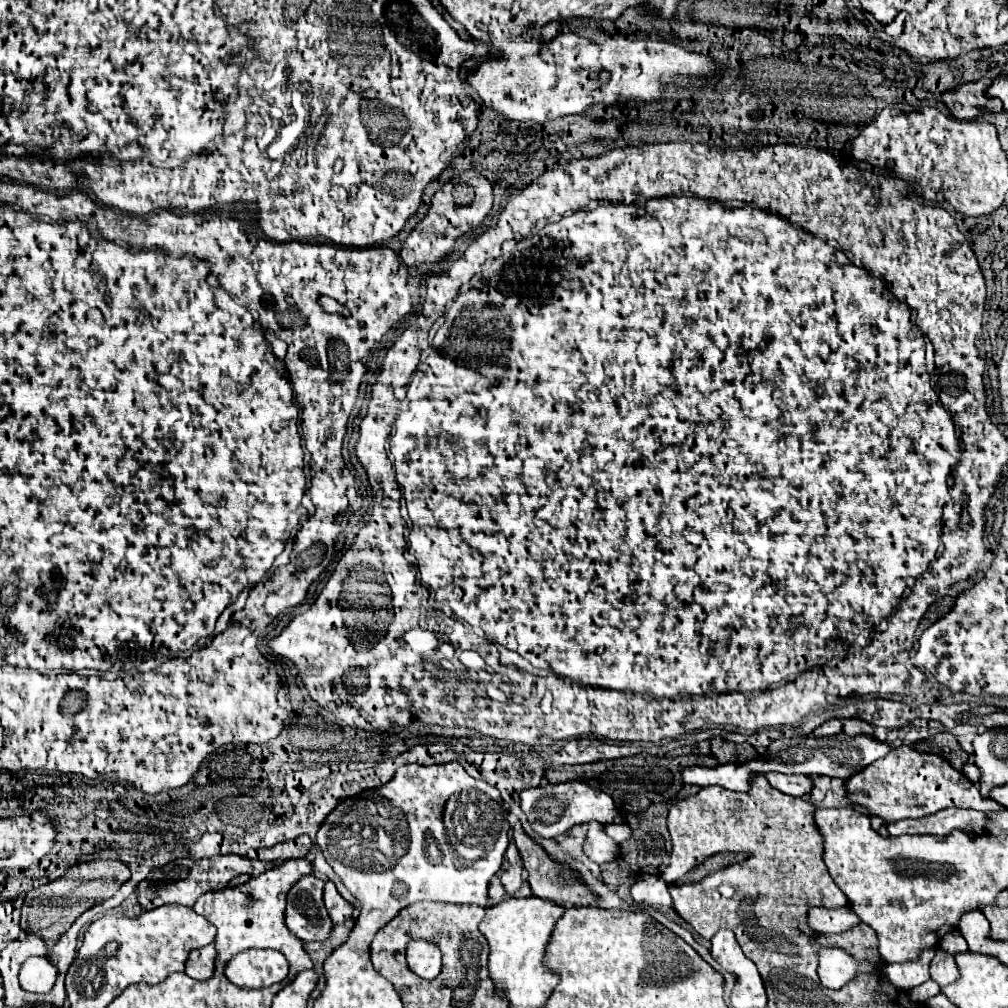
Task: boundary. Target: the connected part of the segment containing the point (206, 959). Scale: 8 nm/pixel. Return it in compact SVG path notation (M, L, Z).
M214 943L192 950L185 963L185 973L195 980L207 980L214 973L216 956Z

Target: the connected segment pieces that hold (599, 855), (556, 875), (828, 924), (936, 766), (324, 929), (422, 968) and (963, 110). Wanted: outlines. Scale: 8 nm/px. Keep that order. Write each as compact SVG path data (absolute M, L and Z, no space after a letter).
M590 822L588 836L584 840L584 854L596 864L606 864L612 862L620 854L620 850L618 844L602 832L602 826L598 822Z
M518 820L512 822L512 830L514 830L514 842L520 850L520 856L522 856L522 862L524 862L524 868L528 872L528 882L530 882L530 888L536 896L540 898L546 898L546 900L554 900L556 904L562 904L564 908L572 908L572 906L586 906L586 904L592 904L594 902L594 896L584 888L584 884L578 880L576 872L572 872L570 868L566 866L558 866L554 860L548 858L548 854L542 850L540 844L536 844L532 838L528 838L520 826Z
M812 908L808 912L808 926L816 932L816 934L838 934L844 932L852 926L856 926L860 922L860 918L848 908Z
M900 746L878 762L880 766L870 764L866 766L866 770L850 776L844 782L846 798L854 806L868 808L870 814L880 816L884 822L894 822L902 818L922 818L936 814L944 808L972 808L980 812L1002 808L998 802L982 798L978 788L938 754L918 752L916 748Z
M314 874L308 876L308 892L302 894L288 894L286 902L286 926L294 936L302 942L324 940L330 934L332 922L322 902L322 888L324 882Z
M422 940L408 944L406 960L408 960L408 966L412 968L412 972L416 972L418 976L422 976L426 980L436 978L442 968L440 950L434 944L422 942Z
M990 78L964 82L958 88L942 92L942 102L958 120L978 118L980 110L988 110L986 88L992 84Z

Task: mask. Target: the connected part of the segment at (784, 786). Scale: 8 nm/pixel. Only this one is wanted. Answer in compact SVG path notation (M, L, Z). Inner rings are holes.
M766 774L766 780L770 782L770 786L790 796L802 796L810 792L812 786L808 776L798 776L798 774Z

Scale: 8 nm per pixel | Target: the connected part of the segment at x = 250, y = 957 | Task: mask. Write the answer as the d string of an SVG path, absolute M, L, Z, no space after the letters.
M244 950L226 964L224 976L240 988L266 988L288 976L288 962L276 950Z

